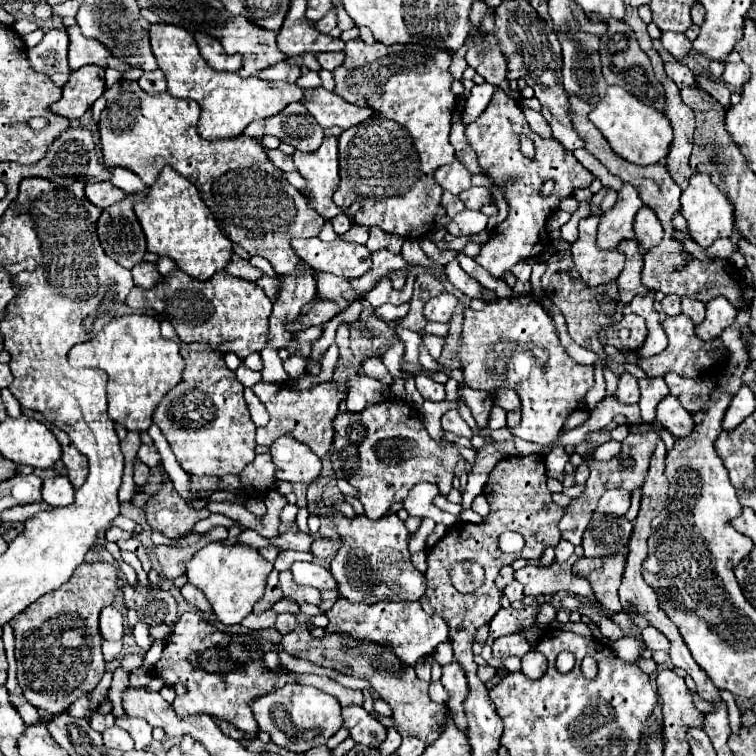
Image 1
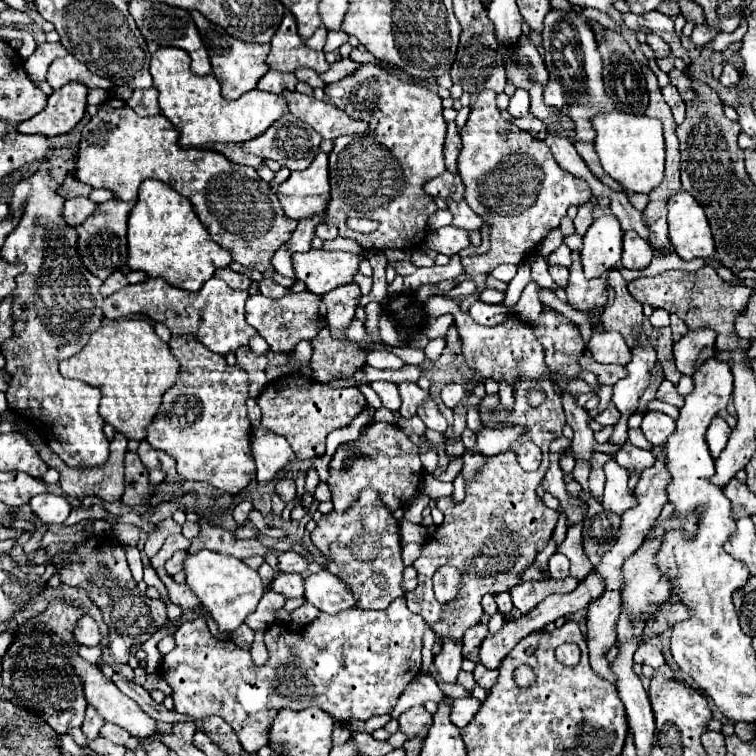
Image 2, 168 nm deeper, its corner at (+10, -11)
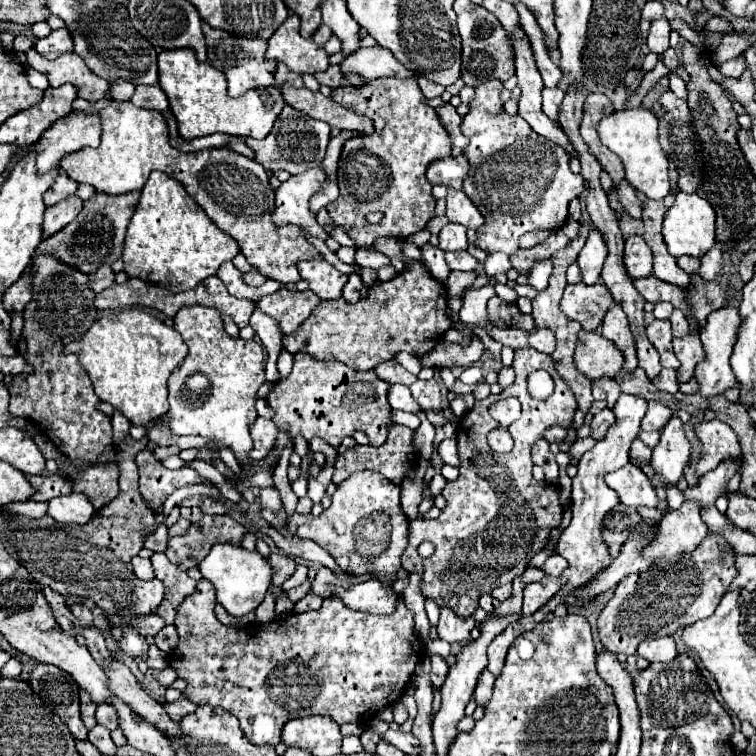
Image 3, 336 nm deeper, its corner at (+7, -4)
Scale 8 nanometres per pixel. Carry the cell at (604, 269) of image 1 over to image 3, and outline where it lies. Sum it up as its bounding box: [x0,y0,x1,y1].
[561,285,613,331]

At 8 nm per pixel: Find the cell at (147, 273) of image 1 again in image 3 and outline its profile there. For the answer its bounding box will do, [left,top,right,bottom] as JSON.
[87,265,115,293]

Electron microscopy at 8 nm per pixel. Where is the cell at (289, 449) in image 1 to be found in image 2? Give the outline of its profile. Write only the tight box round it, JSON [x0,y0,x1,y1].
[252,428,296,482]

